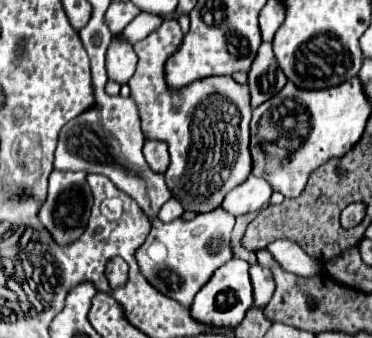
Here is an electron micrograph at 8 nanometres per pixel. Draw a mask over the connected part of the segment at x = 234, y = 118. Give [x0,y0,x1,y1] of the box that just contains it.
[129,19,251,213]

